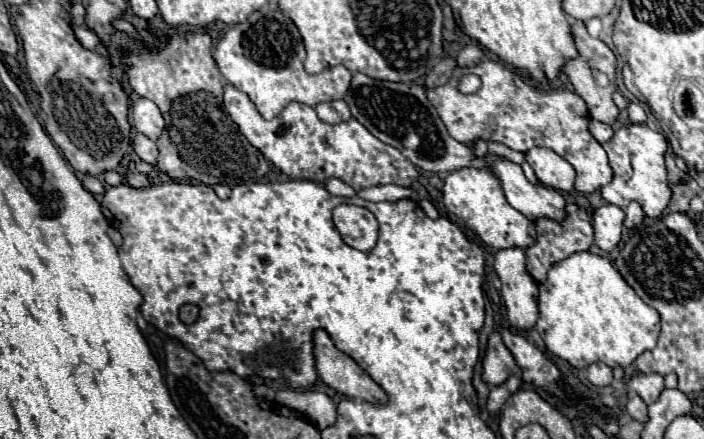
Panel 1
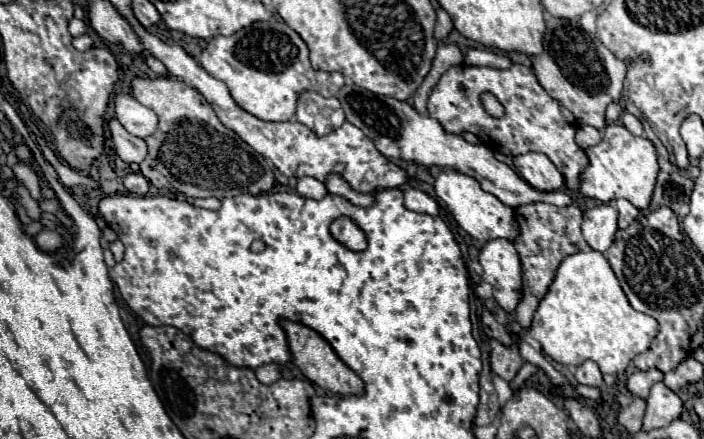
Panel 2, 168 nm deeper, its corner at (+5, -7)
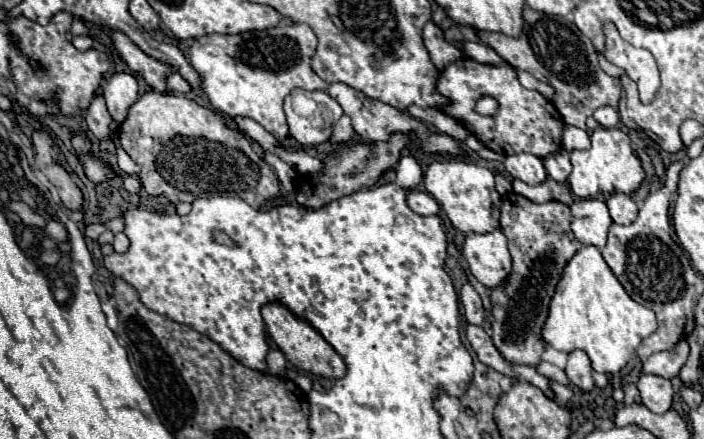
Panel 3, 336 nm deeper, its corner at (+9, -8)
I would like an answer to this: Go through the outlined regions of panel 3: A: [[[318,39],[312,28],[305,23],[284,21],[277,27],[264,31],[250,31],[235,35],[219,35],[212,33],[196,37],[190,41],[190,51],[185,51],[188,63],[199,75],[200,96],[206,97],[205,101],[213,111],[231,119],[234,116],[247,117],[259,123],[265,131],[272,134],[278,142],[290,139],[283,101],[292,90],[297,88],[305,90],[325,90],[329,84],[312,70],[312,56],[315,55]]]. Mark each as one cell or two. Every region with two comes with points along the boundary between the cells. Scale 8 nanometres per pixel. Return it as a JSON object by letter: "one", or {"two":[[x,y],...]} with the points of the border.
{"A":"one"}

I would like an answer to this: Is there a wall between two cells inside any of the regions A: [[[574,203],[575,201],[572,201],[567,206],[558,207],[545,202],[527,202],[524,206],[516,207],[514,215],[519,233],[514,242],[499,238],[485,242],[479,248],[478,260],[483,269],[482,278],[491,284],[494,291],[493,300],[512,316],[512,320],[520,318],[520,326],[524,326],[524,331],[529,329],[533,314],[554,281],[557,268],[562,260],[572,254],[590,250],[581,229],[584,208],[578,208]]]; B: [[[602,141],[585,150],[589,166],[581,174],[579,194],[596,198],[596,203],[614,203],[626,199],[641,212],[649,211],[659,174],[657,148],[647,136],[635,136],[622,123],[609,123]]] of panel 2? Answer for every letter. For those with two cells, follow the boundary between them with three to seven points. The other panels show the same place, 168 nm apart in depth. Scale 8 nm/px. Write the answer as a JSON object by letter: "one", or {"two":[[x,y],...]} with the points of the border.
{"A":{"two":[[513,242],[519,256],[522,272],[520,299],[515,307],[515,312],[511,315]]},"B":"one"}

